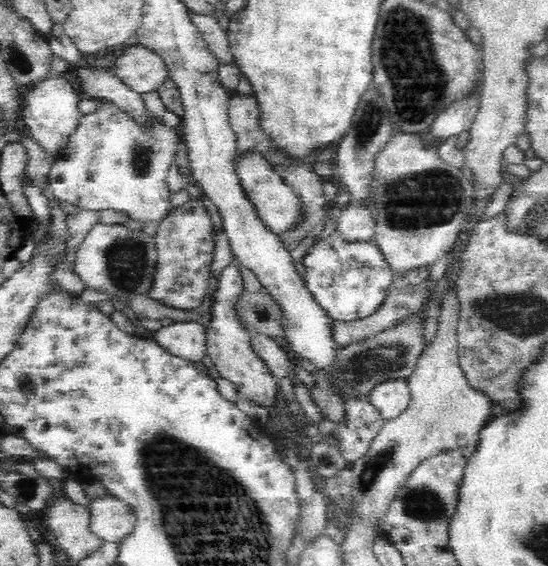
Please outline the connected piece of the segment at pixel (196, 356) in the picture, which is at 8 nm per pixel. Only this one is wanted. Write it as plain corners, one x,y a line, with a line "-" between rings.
190,320
165,326
154,332
154,340
171,354
192,360
199,365
207,356
206,326

